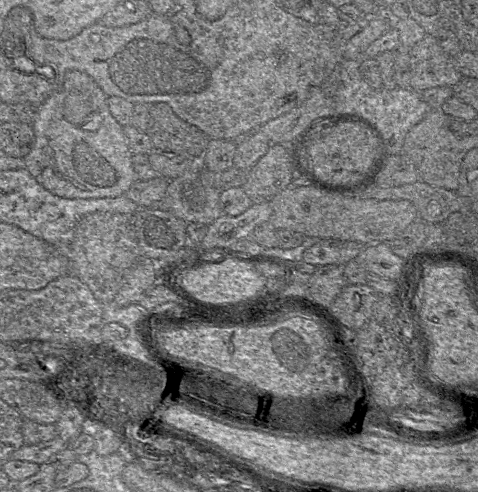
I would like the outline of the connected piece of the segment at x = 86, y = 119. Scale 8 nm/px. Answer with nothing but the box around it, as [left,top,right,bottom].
[23,70,137,199]

